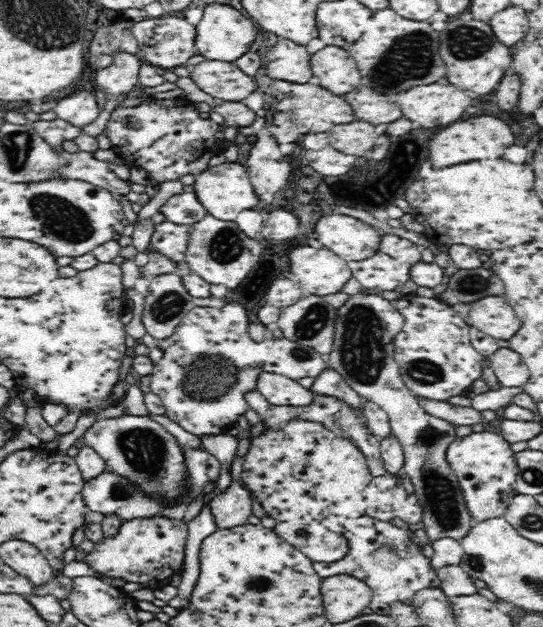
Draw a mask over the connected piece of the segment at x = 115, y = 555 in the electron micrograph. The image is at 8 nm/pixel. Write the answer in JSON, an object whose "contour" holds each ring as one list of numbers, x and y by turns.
{"contour":[[169,517,138,518,124,521,119,532,111,538,94,545,93,552,85,555,89,564,99,576,121,578,129,584,139,582,152,591,163,588,171,582,171,577,184,566,187,525,181,520]]}

